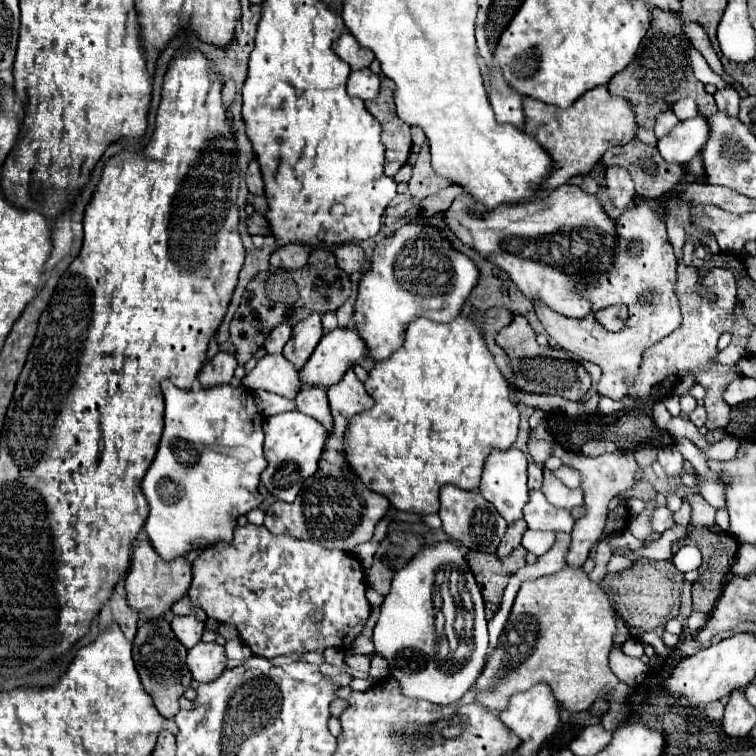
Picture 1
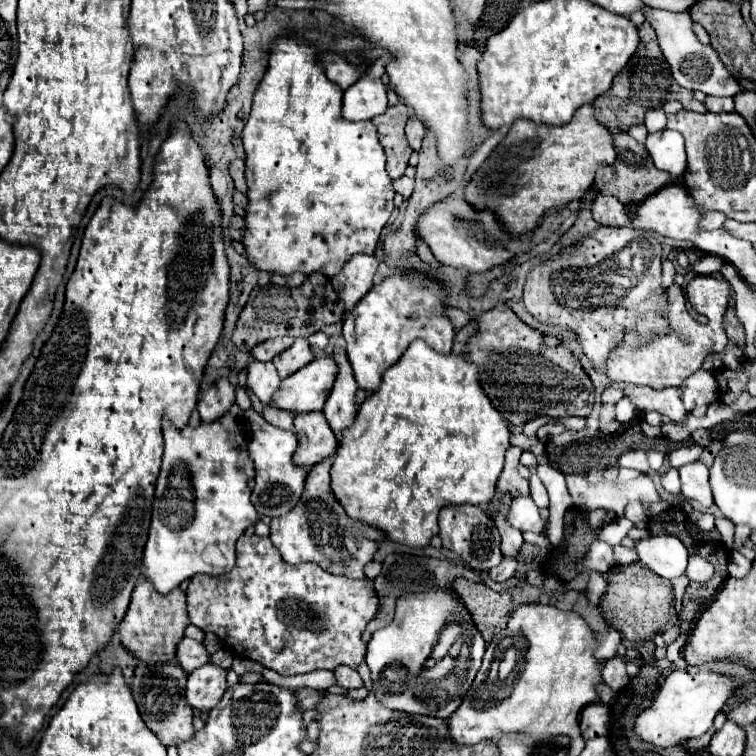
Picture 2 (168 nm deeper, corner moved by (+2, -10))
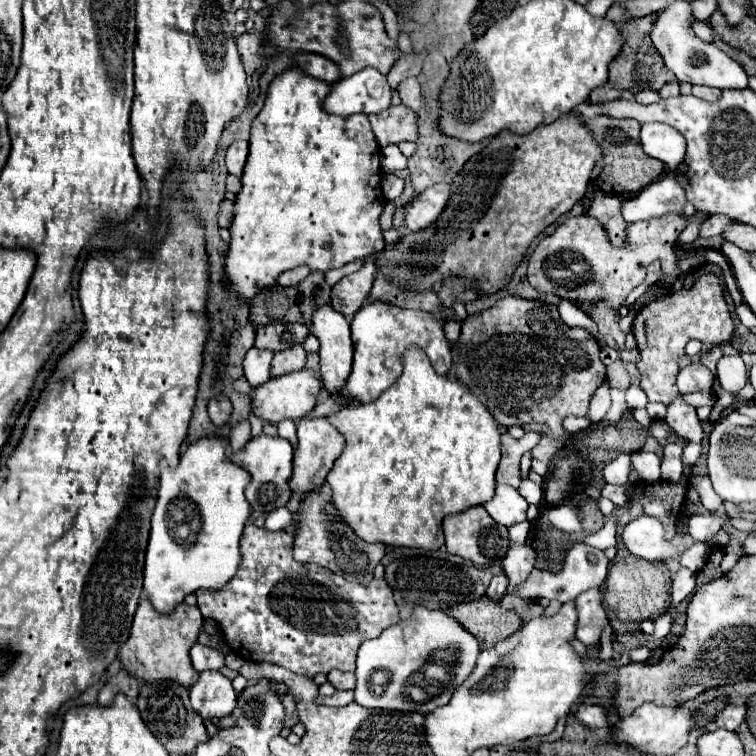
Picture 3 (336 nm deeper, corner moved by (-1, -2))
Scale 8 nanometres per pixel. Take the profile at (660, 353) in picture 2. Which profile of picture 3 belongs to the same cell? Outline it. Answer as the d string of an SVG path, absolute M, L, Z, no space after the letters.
M681 288L675 294L645 304L635 316L633 336L639 348L637 368L641 372L641 388L645 390L649 402L671 404L679 396L675 378L679 374L679 358L685 356L685 344L689 338L697 338L705 344L717 346L729 342L729 338L733 336L733 328L735 326L729 308L719 288L715 294L711 294L711 302L701 302L701 300L695 302L691 290Z

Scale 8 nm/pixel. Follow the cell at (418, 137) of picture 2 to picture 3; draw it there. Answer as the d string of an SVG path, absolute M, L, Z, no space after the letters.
M407 78L399 84L397 88L401 100L405 106L409 106L413 112L421 110L421 92L419 92L419 82L417 78Z

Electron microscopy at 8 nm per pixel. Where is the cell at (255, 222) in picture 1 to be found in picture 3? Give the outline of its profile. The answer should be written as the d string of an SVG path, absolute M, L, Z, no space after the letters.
M225 200L219 208L219 226L221 228L229 228L231 226L231 220L233 220L233 208L235 208L235 202L231 200Z

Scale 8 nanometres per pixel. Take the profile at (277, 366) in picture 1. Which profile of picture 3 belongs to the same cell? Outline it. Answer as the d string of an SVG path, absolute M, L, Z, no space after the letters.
M251 348L243 360L243 370L245 378L249 380L251 386L261 386L271 378L271 360L273 352L271 350L257 350Z

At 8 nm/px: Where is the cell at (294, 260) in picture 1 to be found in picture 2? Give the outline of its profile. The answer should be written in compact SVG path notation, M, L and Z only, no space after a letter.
M294 272L288 276L280 276L280 274L272 274L272 282L278 286L288 286L288 288L298 288L302 282L306 280L306 276L302 272Z

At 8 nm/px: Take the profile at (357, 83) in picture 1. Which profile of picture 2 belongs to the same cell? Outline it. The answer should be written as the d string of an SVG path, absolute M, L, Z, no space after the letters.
M362 76L354 82L342 100L342 118L346 120L372 120L374 116L384 114L388 108L386 86L382 80L372 80L370 76Z

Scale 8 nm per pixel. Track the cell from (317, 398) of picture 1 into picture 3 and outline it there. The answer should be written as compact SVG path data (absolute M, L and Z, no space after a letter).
M305 416L305 418L297 420L297 438L299 438L299 442L297 442L297 448L293 454L293 478L289 482L289 486L293 490L291 506L289 506L291 512L297 510L295 504L299 504L299 498L305 492L311 492L311 488L319 488L325 482L325 476L329 474L333 462L345 448L345 436L339 434L333 428L333 424L329 422L329 418L325 418L325 416L319 416L319 418Z

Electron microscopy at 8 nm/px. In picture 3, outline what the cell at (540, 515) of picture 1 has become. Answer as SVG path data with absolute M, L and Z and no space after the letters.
M497 484L497 492L493 500L483 504L491 518L497 520L497 524L511 526L517 522L523 522L527 518L527 500L519 494L517 488L507 486L507 484Z

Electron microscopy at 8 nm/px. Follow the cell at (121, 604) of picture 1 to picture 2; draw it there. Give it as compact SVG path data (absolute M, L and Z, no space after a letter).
M114 636L114 640L100 652L102 656L102 664L100 664L100 672L104 674L112 674L114 668L120 668L124 678L126 678L126 684L130 686L132 682L132 676L134 676L134 668L136 668L136 658L134 656L128 656L128 652L124 652L124 646L118 642L118 638Z

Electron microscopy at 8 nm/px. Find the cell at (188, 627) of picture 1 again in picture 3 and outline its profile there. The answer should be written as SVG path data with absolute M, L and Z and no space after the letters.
M199 642L193 644L193 648L191 648L189 654L191 654L193 668L197 672L203 672L203 670L219 670L225 664L225 656L219 650L215 650L211 646L203 646Z

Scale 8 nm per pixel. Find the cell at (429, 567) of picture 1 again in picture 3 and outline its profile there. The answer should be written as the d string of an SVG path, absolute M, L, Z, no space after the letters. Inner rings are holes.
M417 606L411 612L411 618L401 620L397 626L389 626L381 632L381 636L373 640L365 640L357 654L357 686L355 686L355 702L365 708L383 708L383 710L403 710L403 712L433 712L435 708L447 706L455 688L465 682L465 678L473 672L477 656L481 652L479 640L465 632L465 628L443 610L429 610ZM455 648L463 652L463 664L457 664L453 682L417 682L417 670L431 658L435 650Z

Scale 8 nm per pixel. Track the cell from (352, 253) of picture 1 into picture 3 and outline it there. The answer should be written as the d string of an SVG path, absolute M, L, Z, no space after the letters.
M367 258L357 272L345 276L341 282L333 286L331 306L343 316L351 318L365 304L375 280L375 272L377 272L377 266L373 264L371 258Z

